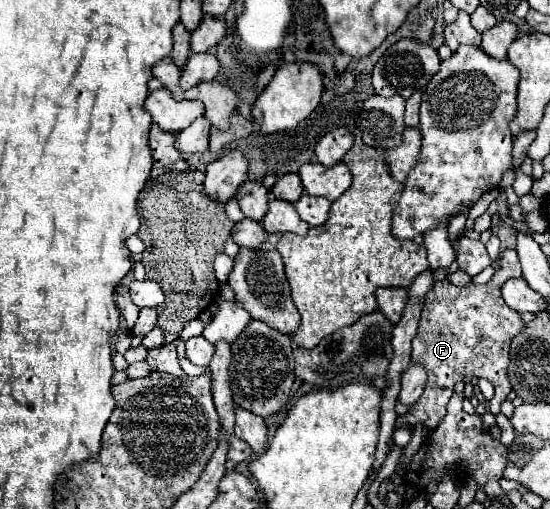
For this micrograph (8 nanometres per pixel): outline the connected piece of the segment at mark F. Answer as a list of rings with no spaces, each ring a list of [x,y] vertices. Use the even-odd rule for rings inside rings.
[[[506,259],[506,265],[498,267],[494,277],[484,285],[468,283],[464,287],[456,287],[448,279],[434,283],[434,291],[426,295],[426,307],[422,309],[418,333],[412,339],[412,359],[424,363],[428,383],[424,395],[410,405],[408,413],[398,417],[396,429],[410,427],[414,431],[418,423],[426,429],[436,429],[446,415],[446,401],[452,397],[454,385],[464,377],[486,377],[496,389],[492,397],[492,413],[500,413],[500,403],[512,391],[512,383],[506,373],[510,365],[508,345],[520,331],[526,329],[520,313],[512,311],[500,295],[500,289],[510,279],[512,269],[514,267],[510,267],[510,261]]]

